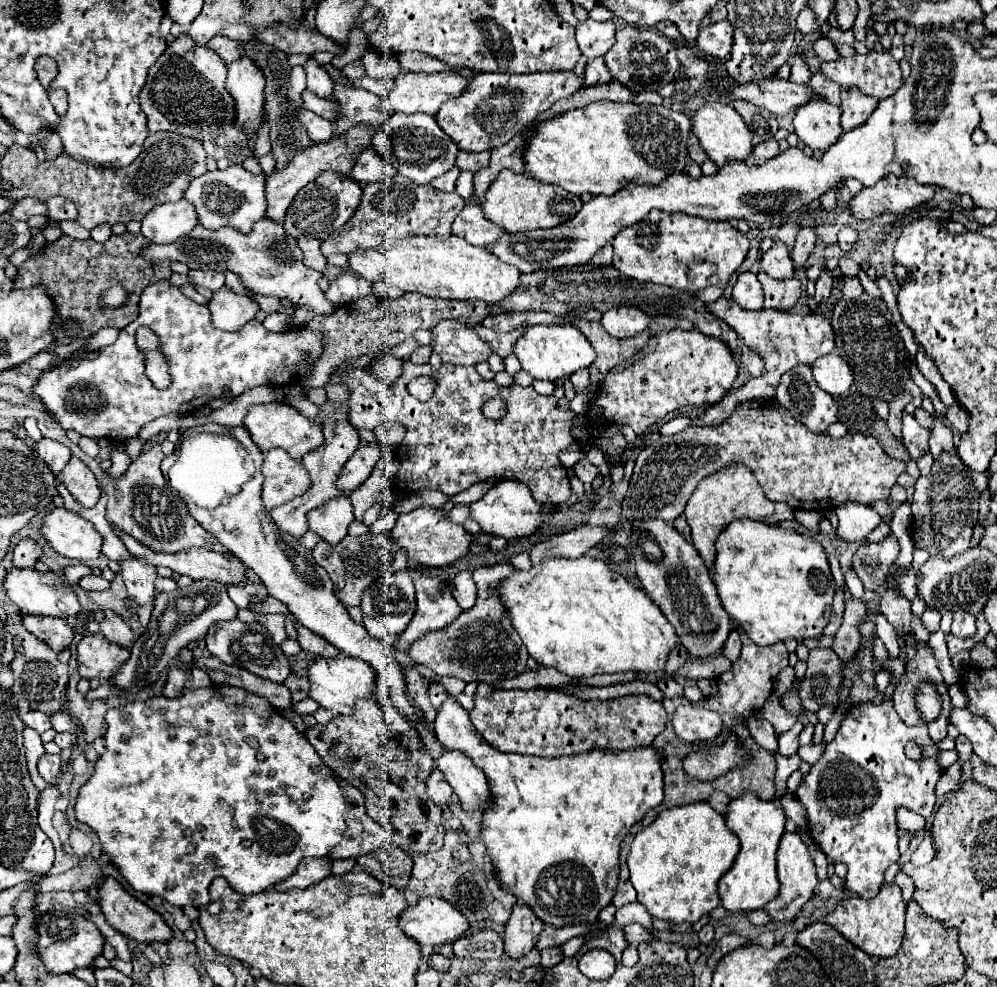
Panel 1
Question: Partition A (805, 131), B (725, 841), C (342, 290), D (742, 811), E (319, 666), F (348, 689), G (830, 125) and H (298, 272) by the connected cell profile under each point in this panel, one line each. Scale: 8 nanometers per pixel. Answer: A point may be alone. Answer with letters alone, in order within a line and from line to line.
A G
B
C
D
E F
H

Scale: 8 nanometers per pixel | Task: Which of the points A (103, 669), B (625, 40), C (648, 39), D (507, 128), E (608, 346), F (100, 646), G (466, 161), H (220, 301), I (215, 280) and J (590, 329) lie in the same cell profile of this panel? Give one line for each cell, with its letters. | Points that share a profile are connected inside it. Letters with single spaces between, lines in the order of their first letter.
A F
B C
D
E J
G
H
I

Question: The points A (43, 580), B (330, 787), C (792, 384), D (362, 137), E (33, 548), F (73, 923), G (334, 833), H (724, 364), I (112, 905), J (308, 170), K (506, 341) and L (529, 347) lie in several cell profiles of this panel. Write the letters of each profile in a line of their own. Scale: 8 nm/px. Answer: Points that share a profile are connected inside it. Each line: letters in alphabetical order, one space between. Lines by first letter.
A
B G
C
D J
E
F
H
I
K
L

